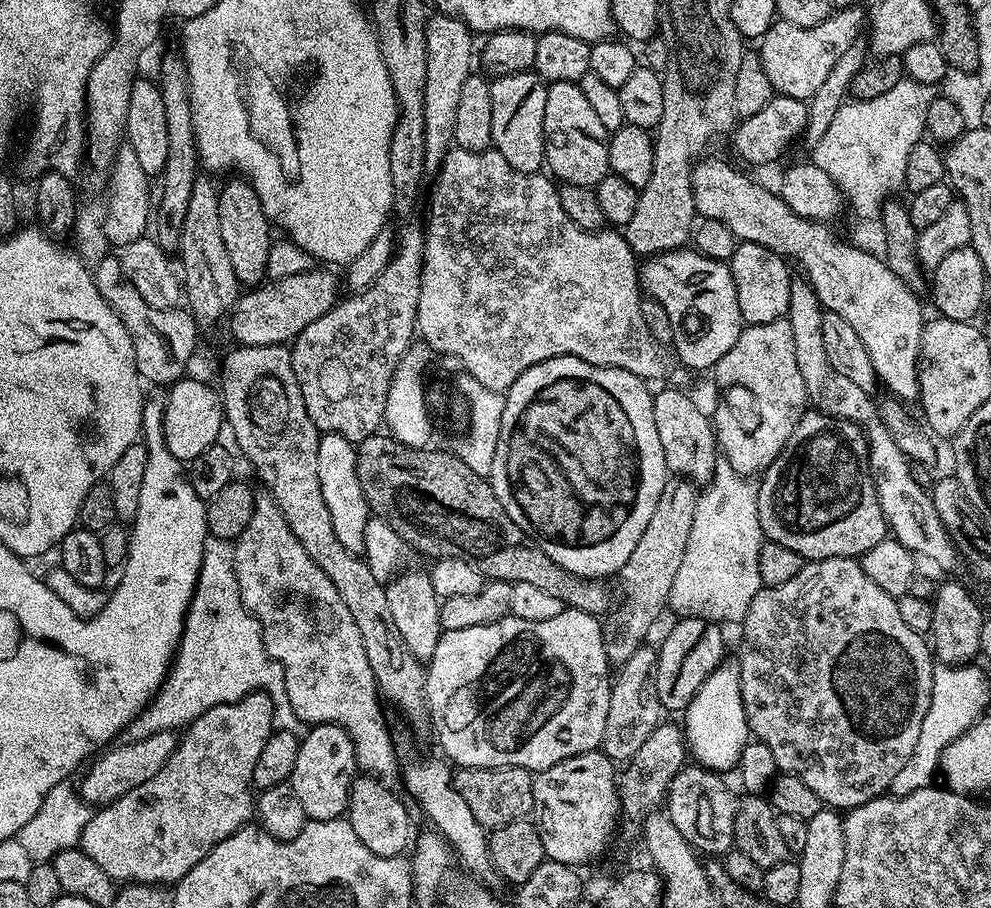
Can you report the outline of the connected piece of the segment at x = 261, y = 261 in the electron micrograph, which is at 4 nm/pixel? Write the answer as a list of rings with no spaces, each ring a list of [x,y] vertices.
[[[243,178],[236,179],[228,180],[224,185],[221,183],[216,193],[222,242],[226,245],[230,266],[234,266],[236,281],[241,286],[259,286],[265,283],[268,274],[270,250],[274,243],[273,229],[252,183]]]

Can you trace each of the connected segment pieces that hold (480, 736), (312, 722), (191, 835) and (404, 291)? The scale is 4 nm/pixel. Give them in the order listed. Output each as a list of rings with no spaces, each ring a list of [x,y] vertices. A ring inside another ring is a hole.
[[[565,607],[562,614],[555,618],[545,618],[542,622],[526,622],[526,618],[509,615],[505,620],[490,622],[490,626],[470,626],[467,630],[441,631],[438,646],[427,661],[424,677],[426,678],[426,698],[431,727],[440,735],[440,744],[444,747],[443,755],[453,765],[462,768],[525,768],[530,773],[544,772],[550,766],[566,758],[574,758],[583,752],[595,752],[604,743],[606,713],[610,710],[610,690],[613,677],[608,676],[610,665],[606,654],[605,629],[600,629],[601,621],[577,608]]]
[[[267,494],[257,495],[256,505],[254,506],[254,518],[250,518],[250,523],[247,524],[246,530],[242,530],[242,534],[234,542],[232,569],[236,571],[236,585],[240,587],[241,602],[244,603],[244,607],[252,613],[254,619],[260,624],[260,633],[264,639],[265,650],[267,650],[272,659],[277,660],[284,668],[286,694],[290,698],[290,706],[294,706],[294,714],[298,714],[298,718],[302,718],[304,723],[309,726],[336,724],[342,730],[346,730],[346,734],[350,734],[350,738],[354,742],[356,766],[361,773],[374,776],[376,779],[385,782],[392,782],[395,776],[397,779],[402,763],[400,764],[399,758],[396,757],[396,744],[392,741],[391,734],[388,733],[388,724],[384,721],[383,710],[380,709],[382,697],[379,688],[376,687],[374,670],[370,668],[370,658],[366,656],[366,646],[362,644],[362,634],[358,634],[358,622],[354,622],[354,614],[350,614],[350,609],[346,607],[346,602],[342,602],[342,594],[338,594],[334,582],[330,582],[330,578],[326,578],[322,566],[318,566],[318,562],[314,562],[314,558],[310,558],[310,554],[302,548],[302,542],[298,542],[298,538],[294,538],[290,526],[284,520],[283,514],[280,513],[271,496]]]
[[[257,690],[235,704],[219,704],[203,712],[187,725],[185,736],[179,737],[174,754],[170,754],[162,770],[158,770],[150,782],[134,786],[130,794],[122,794],[122,798],[113,804],[93,811],[90,822],[86,822],[86,830],[82,830],[79,848],[94,858],[94,862],[98,862],[98,866],[102,866],[102,870],[117,882],[175,885],[191,868],[198,866],[198,862],[202,862],[218,842],[230,838],[230,834],[253,819],[252,775],[254,765],[262,755],[262,746],[266,746],[266,738],[270,738],[274,731],[272,719],[275,709],[272,699],[263,690]]]
[[[408,224],[404,229],[399,230],[398,239],[395,241],[395,252],[389,258],[389,264],[382,274],[379,274],[376,281],[371,286],[365,288],[364,291],[357,291],[355,294],[347,295],[346,300],[341,299],[326,314],[322,314],[322,318],[317,318],[314,322],[310,322],[310,326],[306,326],[306,330],[302,330],[302,334],[298,334],[292,341],[290,347],[292,349],[292,369],[294,370],[294,378],[298,378],[298,386],[302,390],[302,398],[306,402],[306,410],[310,414],[310,418],[314,422],[314,426],[320,429],[321,433],[333,432],[334,434],[342,434],[342,438],[359,442],[365,440],[367,436],[377,435],[378,429],[384,424],[384,411],[387,404],[387,391],[390,390],[391,376],[394,374],[395,367],[398,366],[399,359],[402,358],[404,352],[413,344],[414,337],[417,335],[416,315],[418,314],[418,294],[422,286],[422,270],[424,269],[424,228],[421,225]]]

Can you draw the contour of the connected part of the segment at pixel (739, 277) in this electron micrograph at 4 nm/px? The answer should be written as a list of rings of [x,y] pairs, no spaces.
[[[740,242],[736,245],[730,267],[740,318],[745,325],[765,324],[787,317],[794,276],[788,273],[790,264],[785,257],[754,242]]]

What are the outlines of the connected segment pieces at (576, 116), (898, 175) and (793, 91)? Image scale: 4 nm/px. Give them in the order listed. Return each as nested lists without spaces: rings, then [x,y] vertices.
[[[579,83],[548,84],[546,122],[544,123],[544,158],[547,171],[557,181],[587,188],[595,188],[600,184],[602,178],[610,172],[609,135],[606,126],[602,126],[602,121],[598,119],[598,114],[594,114],[590,102],[586,102],[586,94],[582,94]]]
[[[907,78],[898,82],[886,94],[869,100],[852,100],[845,102],[831,119],[826,134],[822,135],[815,148],[811,149],[810,160],[818,166],[818,170],[826,170],[830,178],[840,187],[844,193],[845,201],[856,207],[856,212],[864,220],[875,221],[880,215],[880,209],[899,188],[905,187],[906,162],[910,158],[910,150],[914,150],[916,144],[925,139],[926,110],[930,106],[933,89],[927,84],[917,84]]]
[[[859,6],[833,11],[827,20],[805,28],[777,19],[758,44],[762,70],[766,70],[766,78],[770,78],[773,93],[808,102],[834,69],[834,62],[862,34],[865,24],[866,12],[864,16]]]

